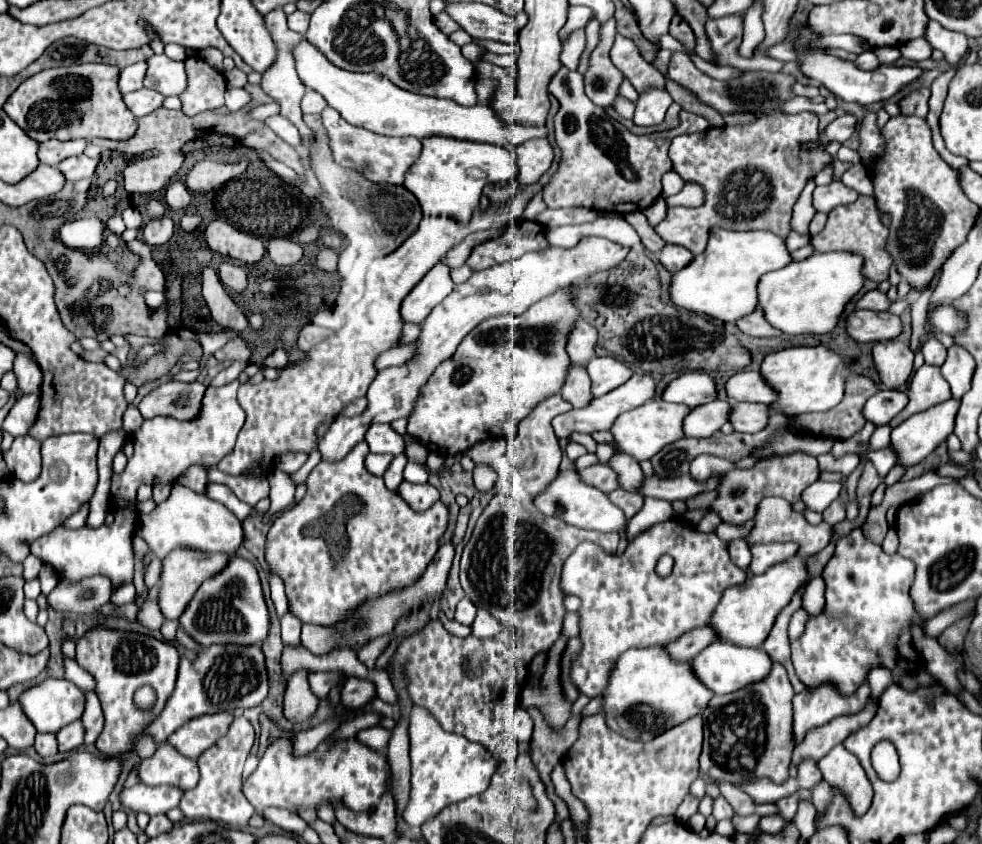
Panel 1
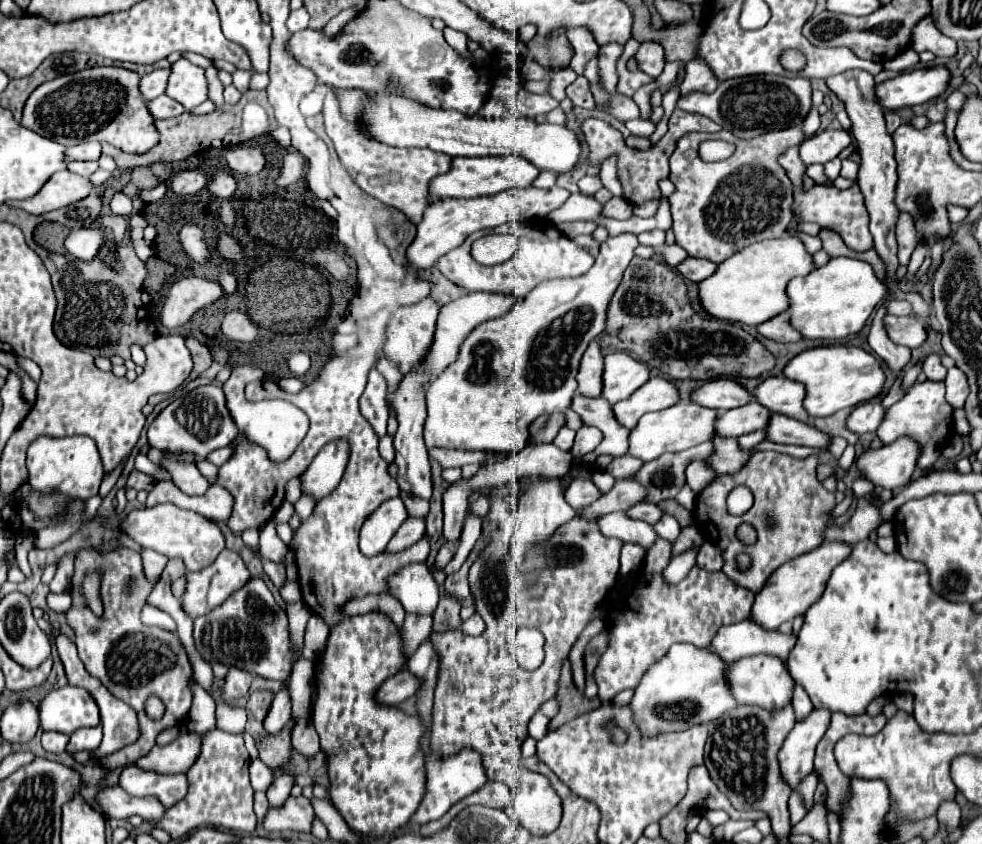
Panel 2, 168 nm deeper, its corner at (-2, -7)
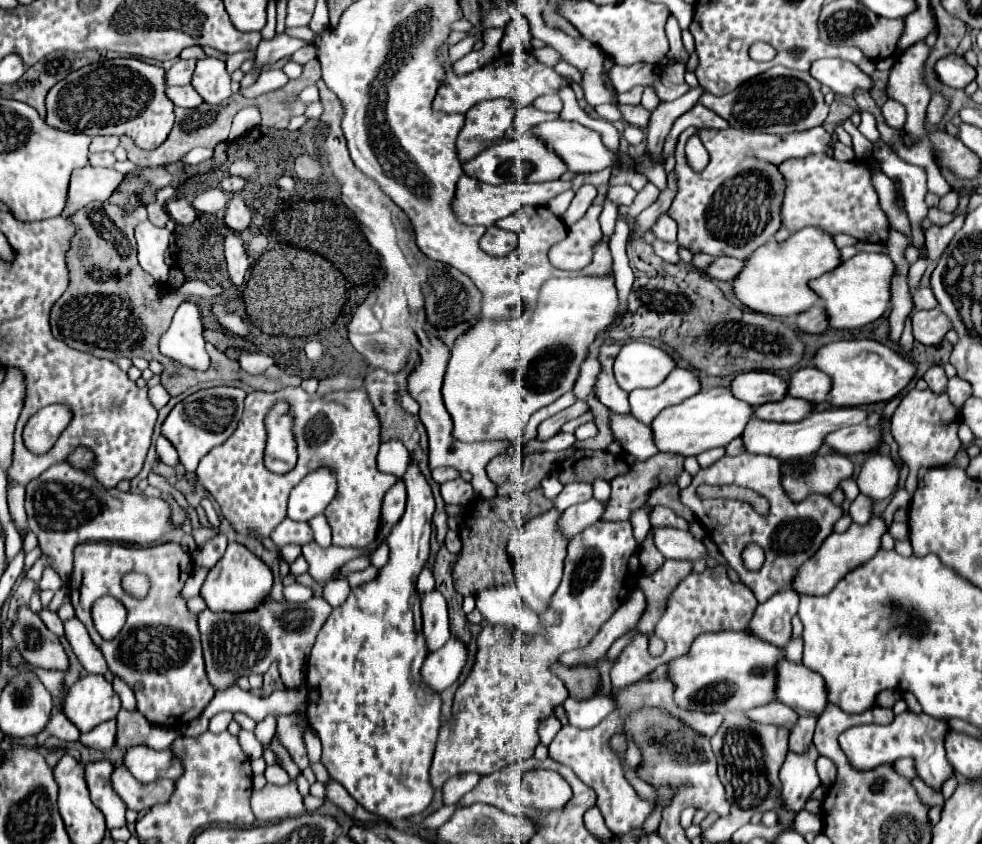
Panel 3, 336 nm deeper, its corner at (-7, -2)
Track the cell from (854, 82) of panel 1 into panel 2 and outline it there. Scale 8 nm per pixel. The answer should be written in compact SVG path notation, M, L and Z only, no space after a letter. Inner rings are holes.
M943 65L901 73L875 85L875 99L885 109L901 109L935 99L947 89L949 71Z

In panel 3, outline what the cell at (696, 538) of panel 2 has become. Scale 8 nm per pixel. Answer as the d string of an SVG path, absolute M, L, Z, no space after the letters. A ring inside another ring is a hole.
M666 560L662 568L658 568L650 576L642 576L638 580L638 588L646 594L646 610L636 626L640 634L648 634L649 652L652 656L659 656L664 652L665 644L654 636L654 626L666 608L666 598L674 592L674 588L692 572L692 562L682 560Z

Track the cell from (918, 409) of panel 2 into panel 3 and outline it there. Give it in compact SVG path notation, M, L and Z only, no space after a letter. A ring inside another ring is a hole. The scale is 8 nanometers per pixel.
M910 390L892 416L892 436L900 446L900 458L909 468L905 481L905 489L914 493L918 488L918 470L920 468L938 468L948 464L958 448L962 446L958 440L958 410L952 406L946 394L932 394L930 390Z

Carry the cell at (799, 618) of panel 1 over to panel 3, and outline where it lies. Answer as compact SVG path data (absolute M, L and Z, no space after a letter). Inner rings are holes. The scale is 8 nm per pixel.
M792 588L774 594L768 602L758 604L748 630L760 634L760 638L764 638L766 642L784 648L784 644L792 636L790 620L798 610L798 602L800 594L796 594L796 590Z

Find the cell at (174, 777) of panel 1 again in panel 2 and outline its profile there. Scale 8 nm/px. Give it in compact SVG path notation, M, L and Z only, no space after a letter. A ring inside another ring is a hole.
M137 765L123 769L119 785L133 797L155 795L165 807L179 803L179 799L183 799L189 789L187 775L163 775L157 771L145 771Z

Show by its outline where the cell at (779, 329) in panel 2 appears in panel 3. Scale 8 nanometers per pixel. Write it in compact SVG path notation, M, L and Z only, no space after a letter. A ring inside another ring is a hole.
M816 304L796 318L796 326L804 332L814 334L814 332L824 332L830 326L830 322L828 322L828 314L824 312L822 304Z

